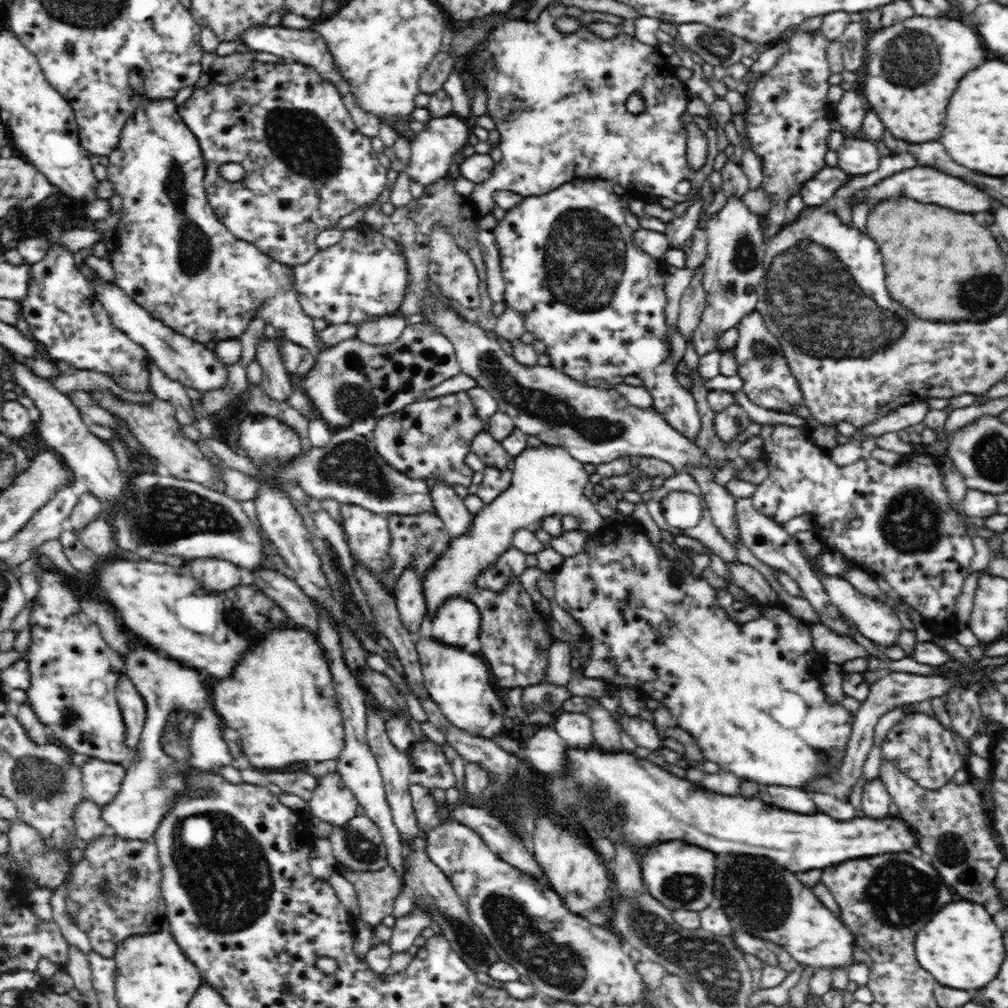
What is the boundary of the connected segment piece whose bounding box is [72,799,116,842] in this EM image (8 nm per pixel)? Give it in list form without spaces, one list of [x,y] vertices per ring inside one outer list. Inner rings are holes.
[[[84,799],[78,804],[74,815],[72,815],[78,837],[86,842],[92,842],[98,837],[111,837],[116,834],[112,827],[108,826],[105,820],[102,820],[101,812],[101,807],[88,799]]]

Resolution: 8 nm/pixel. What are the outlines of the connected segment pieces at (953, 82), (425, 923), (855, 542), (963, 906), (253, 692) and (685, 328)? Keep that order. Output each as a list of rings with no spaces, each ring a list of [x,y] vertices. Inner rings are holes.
[[[924,15],[869,33],[863,69],[865,101],[894,138],[910,144],[940,138],[946,106],[960,78],[986,60],[978,36],[962,22]]]
[[[415,908],[411,914],[396,919],[392,927],[392,938],[389,946],[392,953],[406,952],[412,945],[417,936],[421,936],[422,930],[432,928],[435,932],[440,932],[441,928],[430,914]]]
[[[802,420],[798,424],[798,428],[794,429],[792,426],[779,425],[768,426],[768,424],[762,424],[761,437],[764,439],[763,452],[766,452],[766,458],[768,458],[768,471],[769,476],[762,484],[756,486],[754,494],[751,496],[752,505],[758,510],[758,512],[764,514],[768,518],[777,522],[778,525],[784,527],[784,524],[791,518],[796,516],[802,516],[802,514],[809,514],[813,517],[813,522],[816,524],[816,530],[823,533],[824,540],[823,545],[826,549],[830,544],[833,546],[833,551],[841,550],[846,559],[851,560],[855,564],[863,566],[872,575],[882,574],[878,576],[884,578],[893,590],[897,593],[897,596],[906,602],[911,608],[917,610],[923,618],[932,618],[936,622],[942,622],[946,618],[950,618],[954,614],[954,602],[956,598],[960,596],[962,592],[962,584],[964,579],[970,574],[971,562],[975,555],[975,548],[973,545],[974,538],[970,538],[970,532],[962,526],[962,522],[958,520],[958,515],[954,516],[954,511],[950,507],[948,494],[942,486],[942,476],[938,472],[936,466],[930,466],[926,468],[926,460],[920,462],[920,460],[914,460],[909,456],[903,459],[903,462],[897,466],[887,466],[875,460],[873,457],[863,457],[861,460],[850,464],[850,466],[840,467],[837,466],[828,455],[826,451],[823,451],[819,446],[814,445],[812,442],[806,440],[806,436],[810,436],[810,428],[807,425],[807,420]]]
[[[950,902],[916,936],[915,955],[942,986],[974,992],[990,983],[999,973],[1006,956],[1002,932],[980,904]]]
[[[291,621],[288,627],[270,631],[259,644],[260,648],[252,648],[240,660],[240,668],[228,680],[212,684],[214,710],[226,728],[240,732],[240,748],[248,750],[242,752],[246,756],[242,759],[244,764],[262,770],[283,770],[298,768],[313,760],[338,760],[345,741],[343,718],[325,652],[314,633]]]
[[[698,266],[690,286],[684,290],[680,298],[680,310],[677,318],[677,329],[686,342],[693,338],[693,332],[698,328],[703,310],[706,306],[706,291],[703,287],[703,267]]]

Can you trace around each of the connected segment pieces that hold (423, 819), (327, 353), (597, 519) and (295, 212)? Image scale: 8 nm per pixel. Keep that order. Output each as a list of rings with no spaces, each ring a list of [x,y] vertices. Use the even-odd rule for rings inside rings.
[[[410,784],[409,793],[413,802],[418,828],[422,833],[432,830],[443,823],[438,815],[438,806],[432,800],[432,793],[421,784]]]
[[[408,322],[392,344],[368,344],[355,336],[320,351],[315,355],[314,366],[304,376],[296,376],[296,383],[314,405],[314,414],[340,430],[362,418],[378,420],[400,412],[413,402],[424,400],[424,393],[460,372],[450,339],[430,322]],[[356,394],[374,400],[356,400]]]
[[[540,446],[528,448],[514,458],[512,480],[508,488],[501,492],[500,496],[496,496],[484,510],[480,510],[478,516],[474,514],[468,533],[455,537],[454,540],[451,538],[448,548],[434,559],[436,566],[430,572],[427,572],[425,566],[422,567],[422,595],[425,611],[430,610],[430,616],[433,617],[448,599],[466,596],[466,593],[462,592],[464,586],[472,584],[474,578],[482,575],[491,564],[501,561],[500,556],[513,546],[516,530],[533,529],[540,518],[552,514],[576,517],[579,530],[588,534],[596,533],[606,522],[606,519],[594,510],[594,504],[582,494],[586,482],[589,482],[589,475],[584,472],[582,463],[570,456],[566,450],[559,446]]]
[[[253,61],[248,70],[239,78],[231,81],[230,84],[224,85],[211,81],[209,85],[203,88],[197,88],[193,94],[178,105],[178,112],[182,120],[190,127],[192,134],[196,135],[200,143],[202,157],[204,157],[204,186],[207,198],[217,217],[222,224],[236,238],[247,240],[256,245],[264,254],[272,257],[274,261],[279,261],[284,265],[294,267],[298,264],[306,264],[319,248],[316,245],[316,238],[322,230],[333,228],[334,224],[348,214],[352,214],[358,206],[370,205],[389,188],[392,180],[392,173],[387,162],[374,149],[372,149],[372,139],[362,135],[354,125],[350,113],[346,109],[344,102],[337,88],[328,80],[324,79],[320,73],[310,66],[293,62],[283,62],[280,64],[264,64],[264,62]],[[226,162],[241,164],[245,171],[245,177],[241,181],[232,183],[226,181],[218,173],[218,168]]]

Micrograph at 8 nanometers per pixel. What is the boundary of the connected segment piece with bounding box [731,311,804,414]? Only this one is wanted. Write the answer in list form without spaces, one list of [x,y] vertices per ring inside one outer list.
[[[758,311],[747,314],[739,321],[737,329],[739,338],[731,352],[737,362],[737,374],[742,378],[744,394],[756,406],[794,414],[796,406],[804,406],[804,397],[784,356],[780,341],[768,329],[764,317]]]

